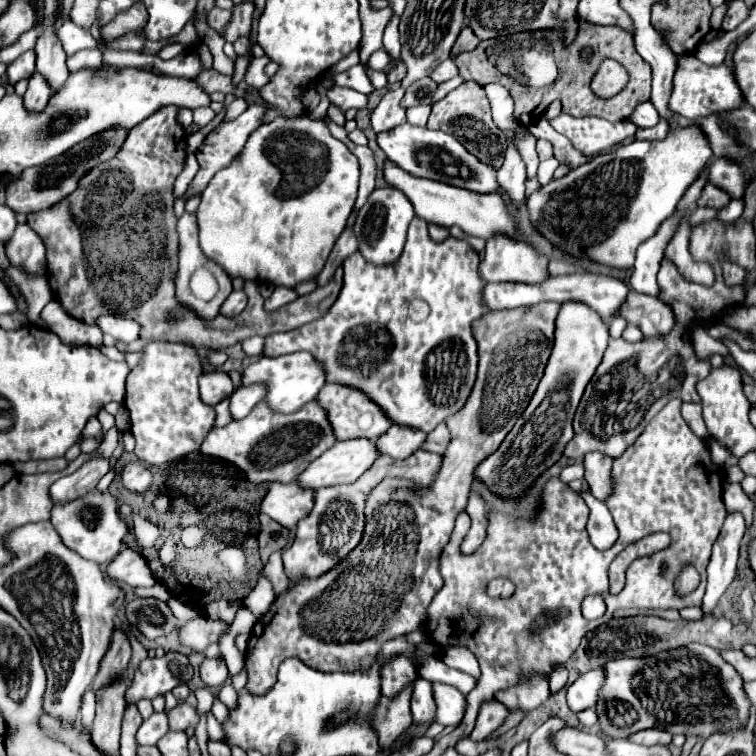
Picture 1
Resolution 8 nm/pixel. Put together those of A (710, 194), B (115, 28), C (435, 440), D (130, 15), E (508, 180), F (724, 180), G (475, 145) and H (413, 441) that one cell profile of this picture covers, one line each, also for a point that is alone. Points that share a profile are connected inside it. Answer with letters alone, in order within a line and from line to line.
A
B D
C
E
F
G
H

